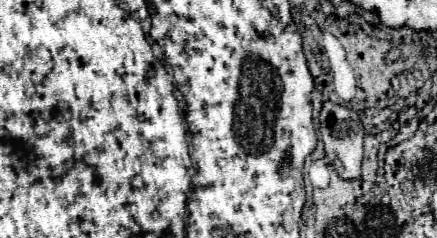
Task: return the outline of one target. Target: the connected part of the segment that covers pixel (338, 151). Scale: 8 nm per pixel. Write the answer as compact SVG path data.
M326 101L320 109L320 137L330 165L344 179L360 177L364 125L356 111L346 105Z

